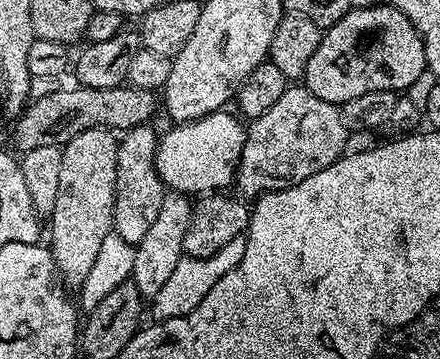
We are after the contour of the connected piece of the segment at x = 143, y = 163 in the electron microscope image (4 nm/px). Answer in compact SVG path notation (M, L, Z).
M138 125L123 133L118 141L116 160L116 204L113 205L113 231L135 246L152 227L166 195L166 187L155 168L158 134L153 125Z

